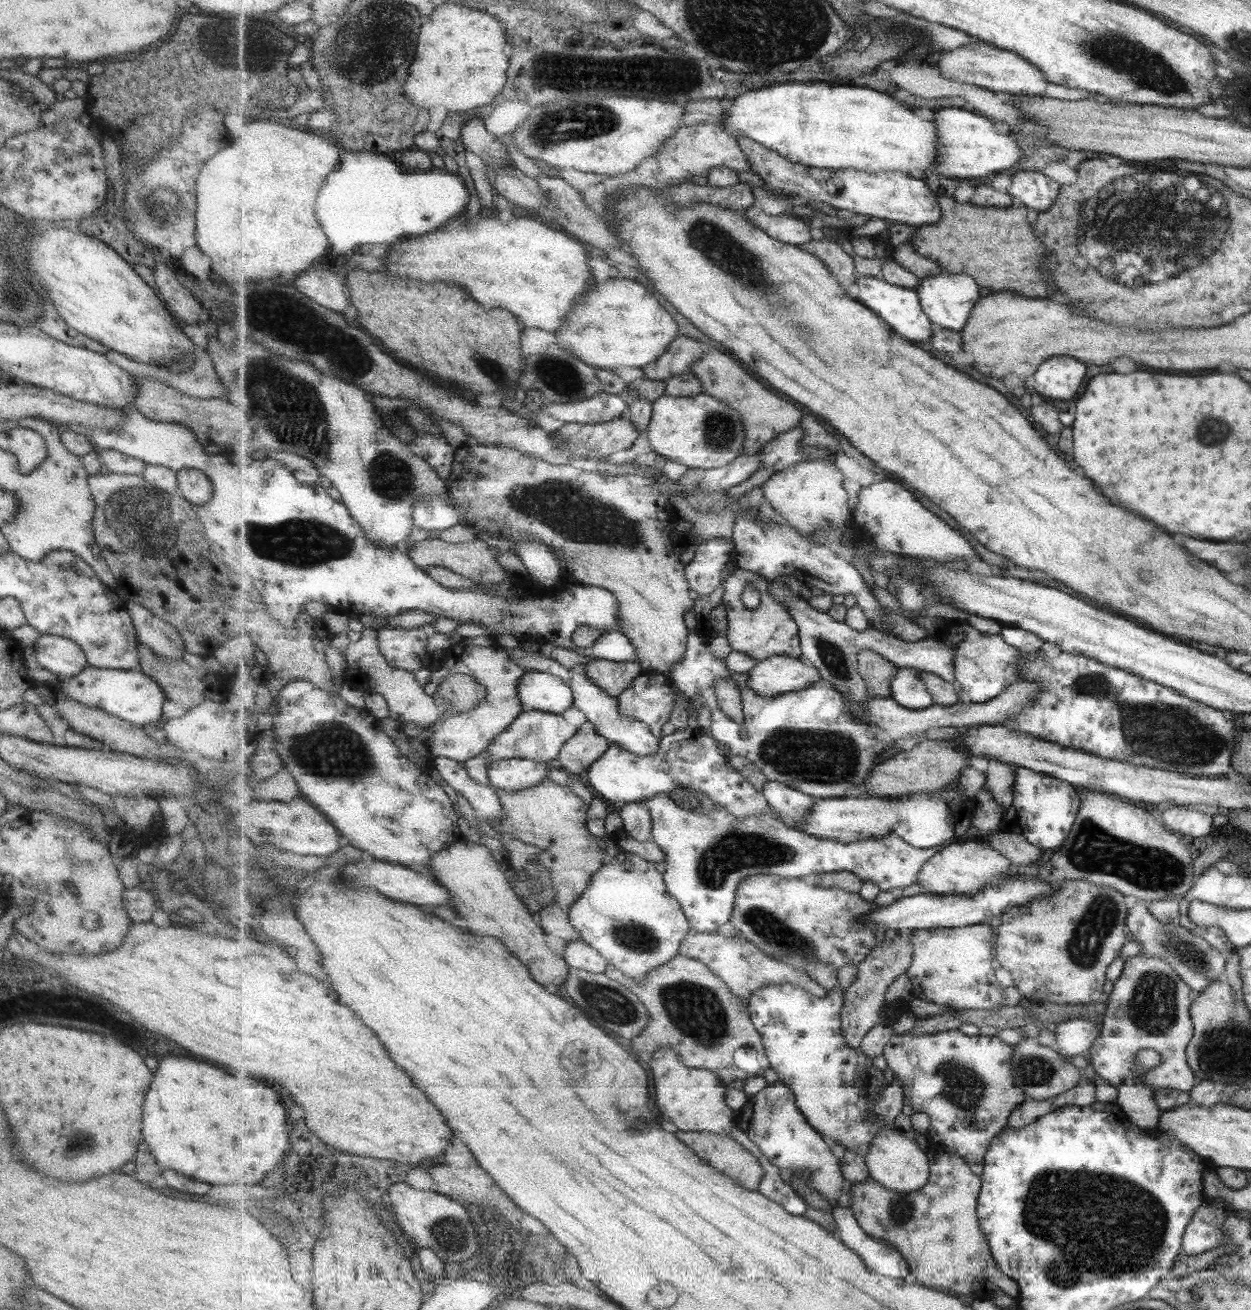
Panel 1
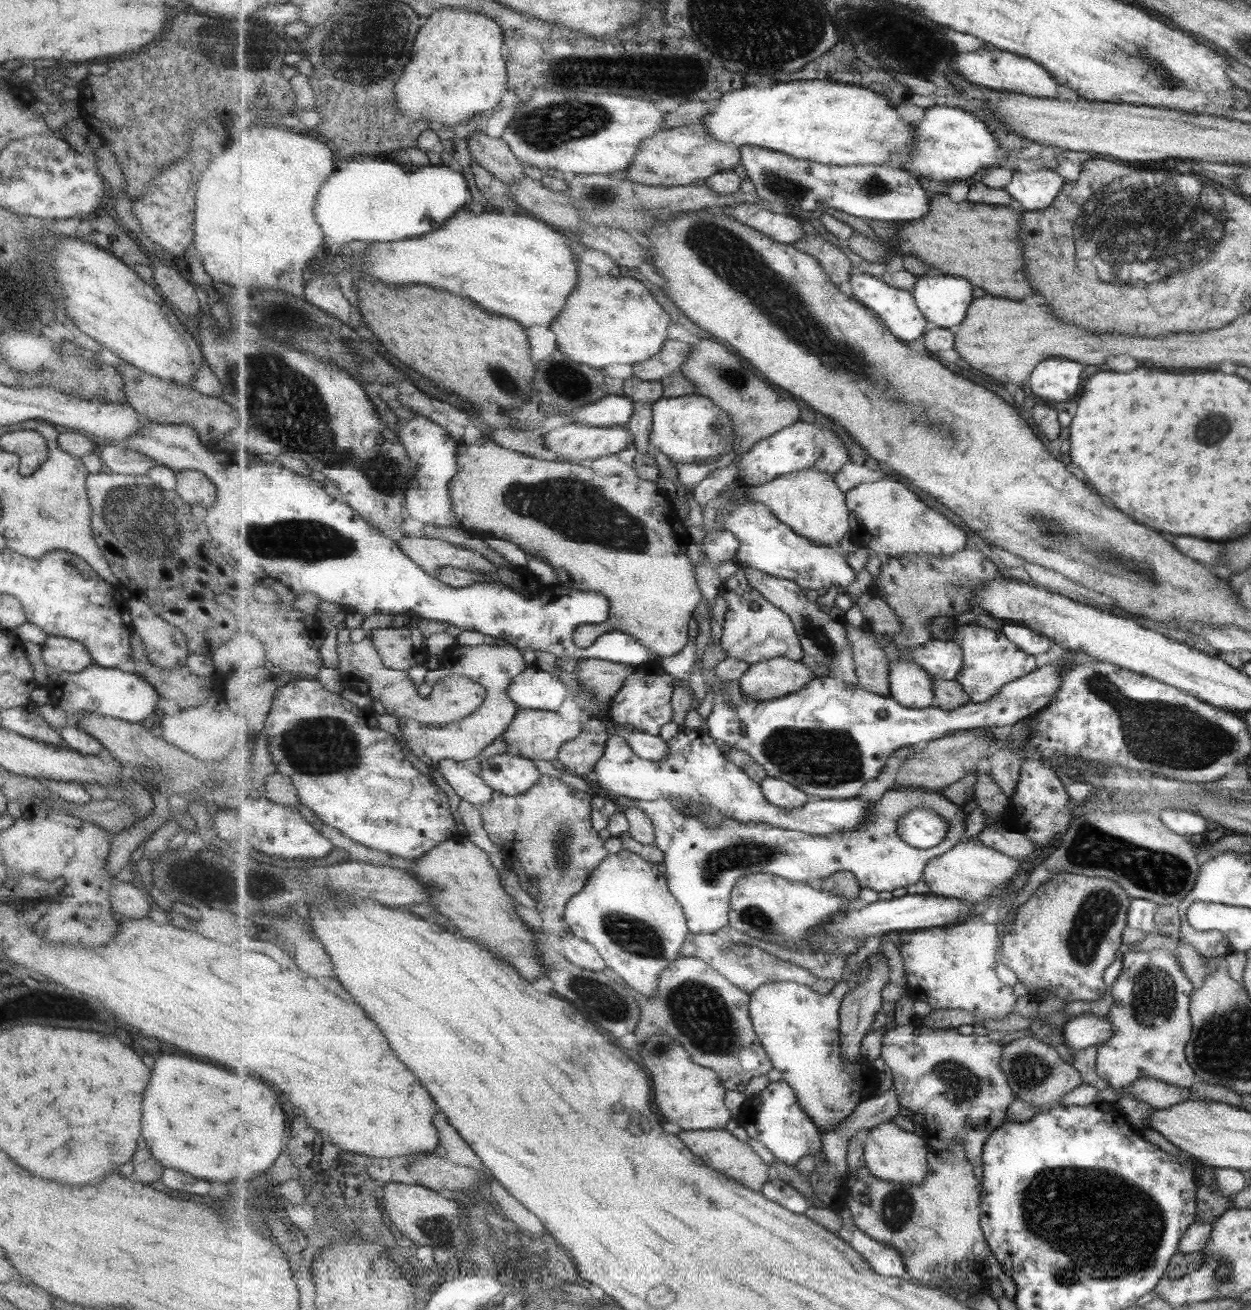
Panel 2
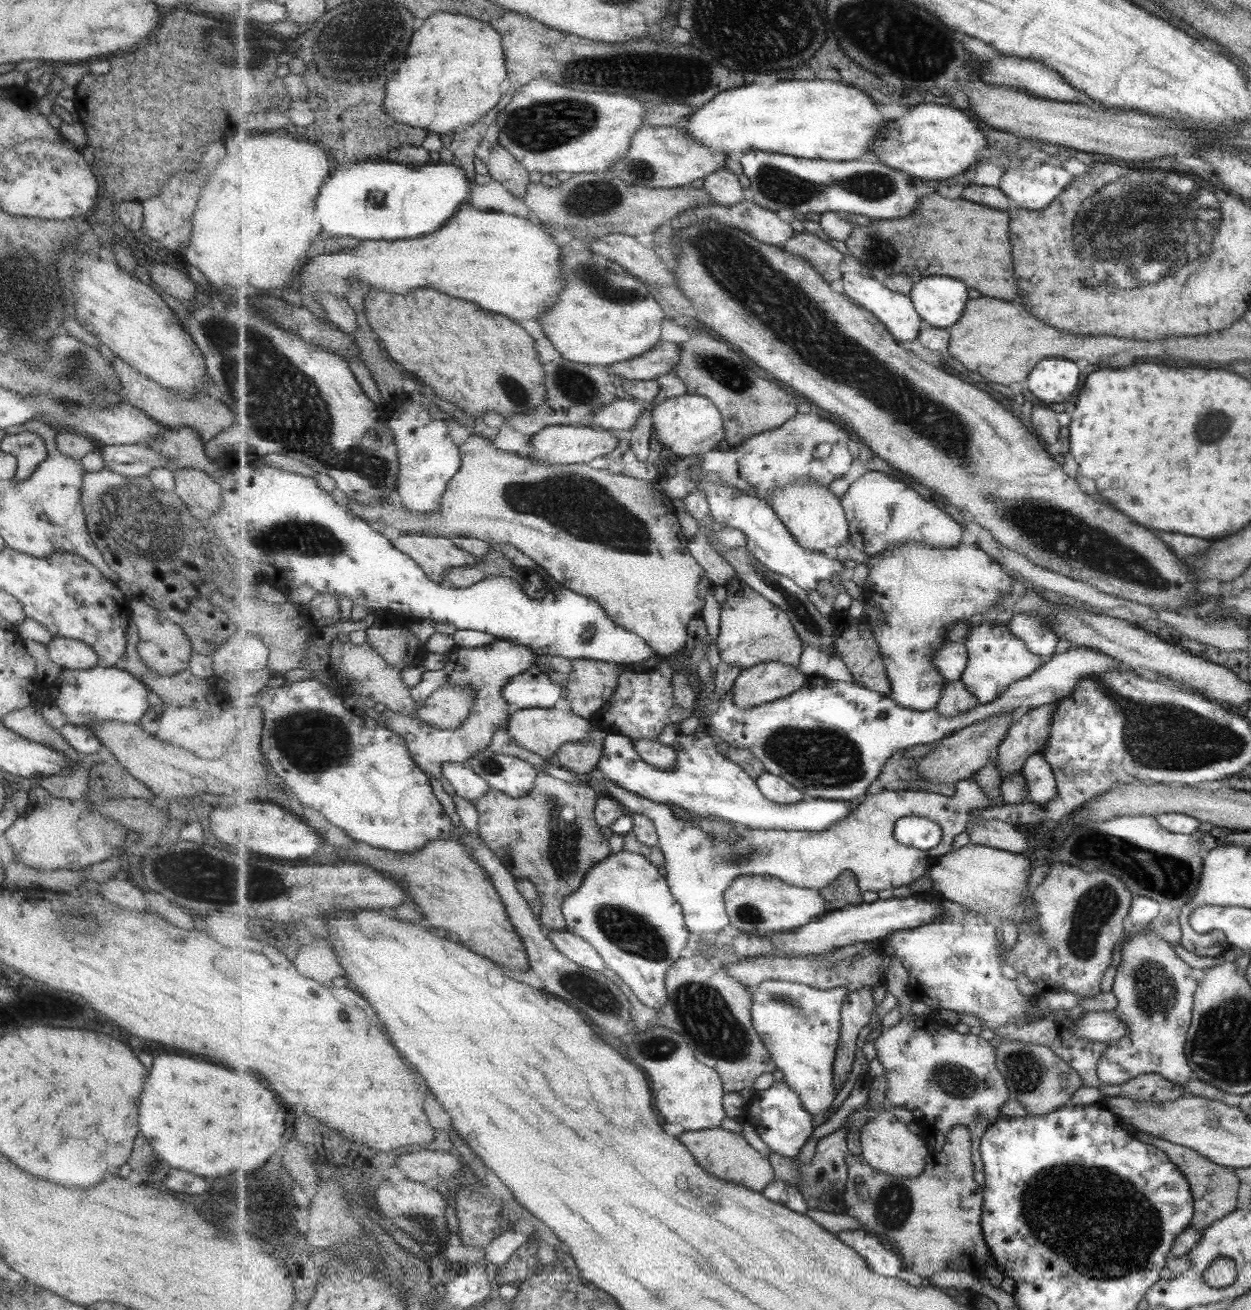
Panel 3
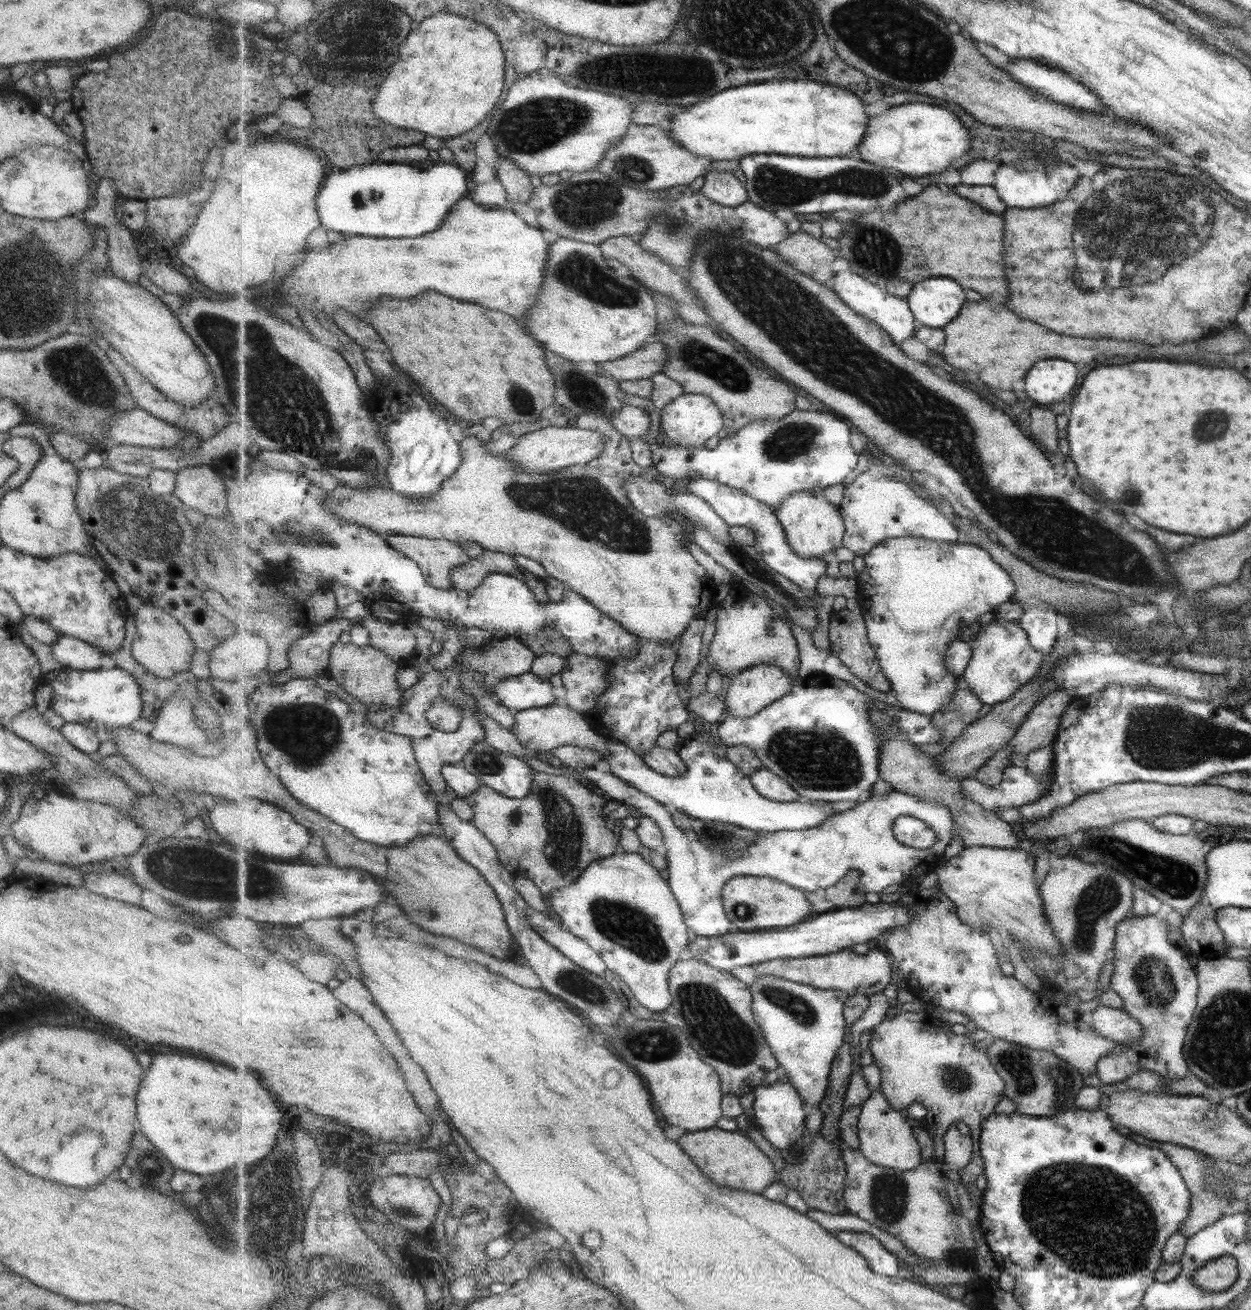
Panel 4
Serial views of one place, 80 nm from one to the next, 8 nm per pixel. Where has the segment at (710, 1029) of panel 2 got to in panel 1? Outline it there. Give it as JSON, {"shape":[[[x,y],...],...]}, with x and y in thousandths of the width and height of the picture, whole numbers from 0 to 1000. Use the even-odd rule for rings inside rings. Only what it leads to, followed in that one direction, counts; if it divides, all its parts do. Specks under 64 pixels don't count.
{"shape":[[[541,729],[540,732],[520,742],[516,748],[503,747],[500,744],[498,744],[497,740],[495,740],[488,735],[487,735],[484,743],[487,747],[496,750],[504,756],[518,771],[517,783],[511,791],[504,794],[508,803],[511,805],[512,808],[516,809],[516,811],[519,811],[524,802],[528,799],[540,801],[549,814],[552,815],[564,815],[572,818],[582,829],[588,824],[595,826],[597,823],[600,823],[600,820],[597,820],[596,817],[589,815],[586,806],[588,806],[588,803],[591,800],[604,798],[607,803],[610,800],[610,809],[607,810],[608,814],[610,814],[610,815],[608,815],[608,817],[617,815],[612,800],[608,798],[608,789],[604,785],[604,782],[601,779],[599,769],[592,766],[589,759],[586,759],[585,754],[562,734],[556,733],[551,730]]]}

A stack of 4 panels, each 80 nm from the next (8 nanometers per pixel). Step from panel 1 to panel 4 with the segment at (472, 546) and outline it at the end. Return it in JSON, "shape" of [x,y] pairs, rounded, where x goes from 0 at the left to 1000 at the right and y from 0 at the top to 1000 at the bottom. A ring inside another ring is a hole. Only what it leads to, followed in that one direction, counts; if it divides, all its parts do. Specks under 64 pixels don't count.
{"shape":[[[312,408],[311,415],[314,418],[317,418],[319,421],[324,422],[324,424],[329,426],[329,427],[333,428],[337,435],[339,437],[343,446],[345,446],[348,449],[353,450],[362,450],[364,449],[361,442],[361,437],[364,433],[373,431],[377,426],[373,424],[370,421],[370,418],[367,416],[367,414],[362,414],[361,412],[356,411],[346,411],[333,409],[322,409],[322,408]]]}

